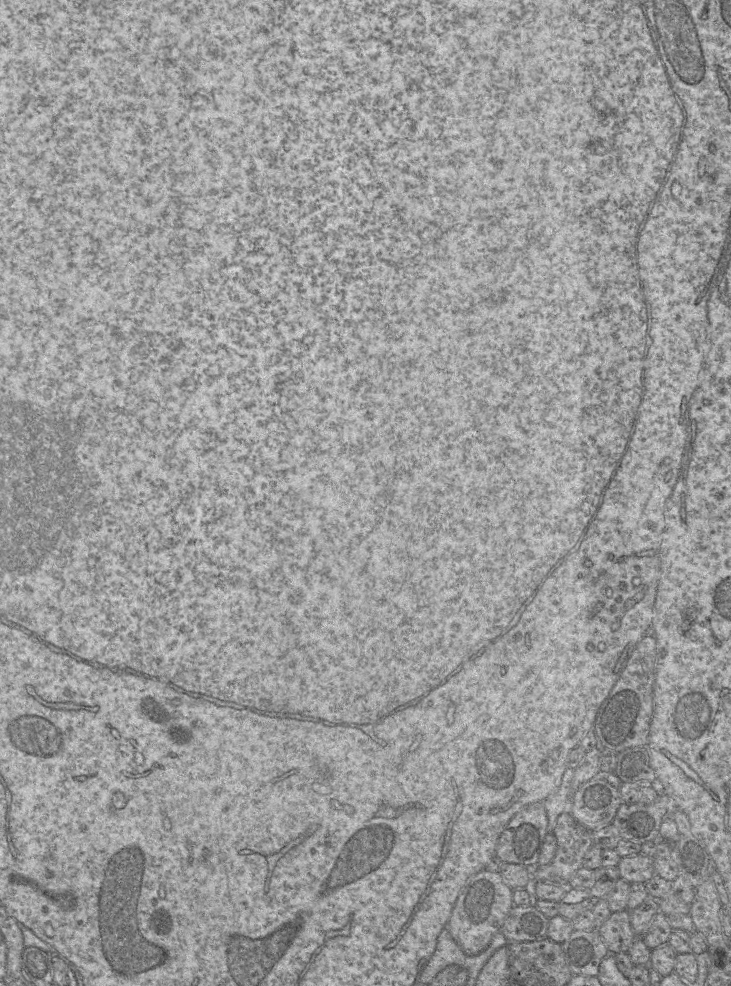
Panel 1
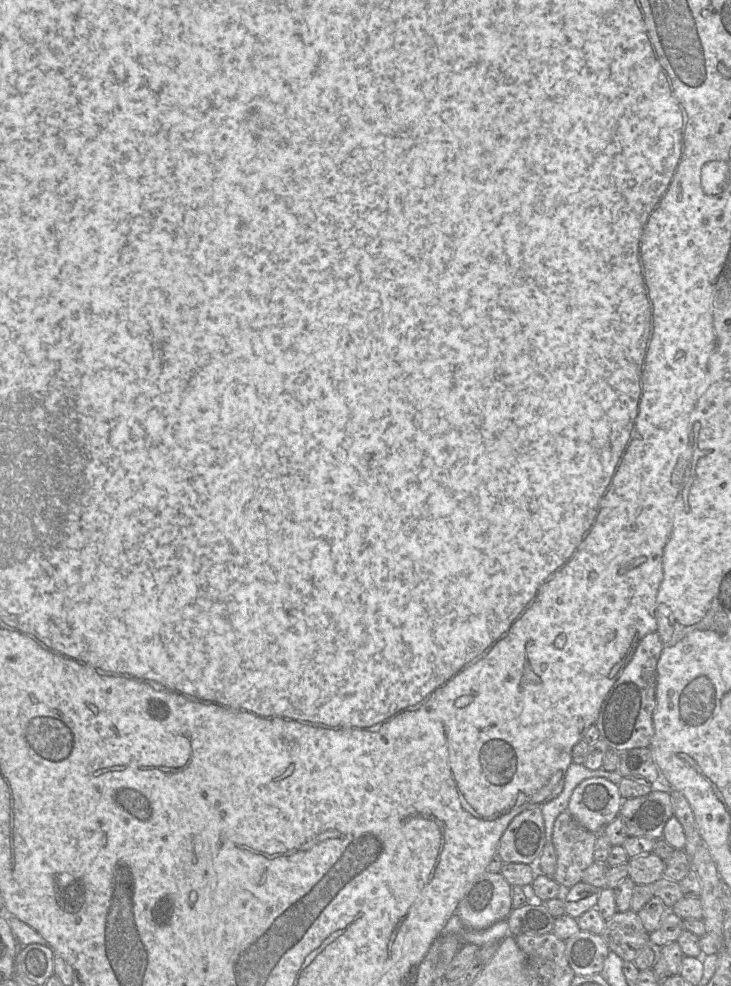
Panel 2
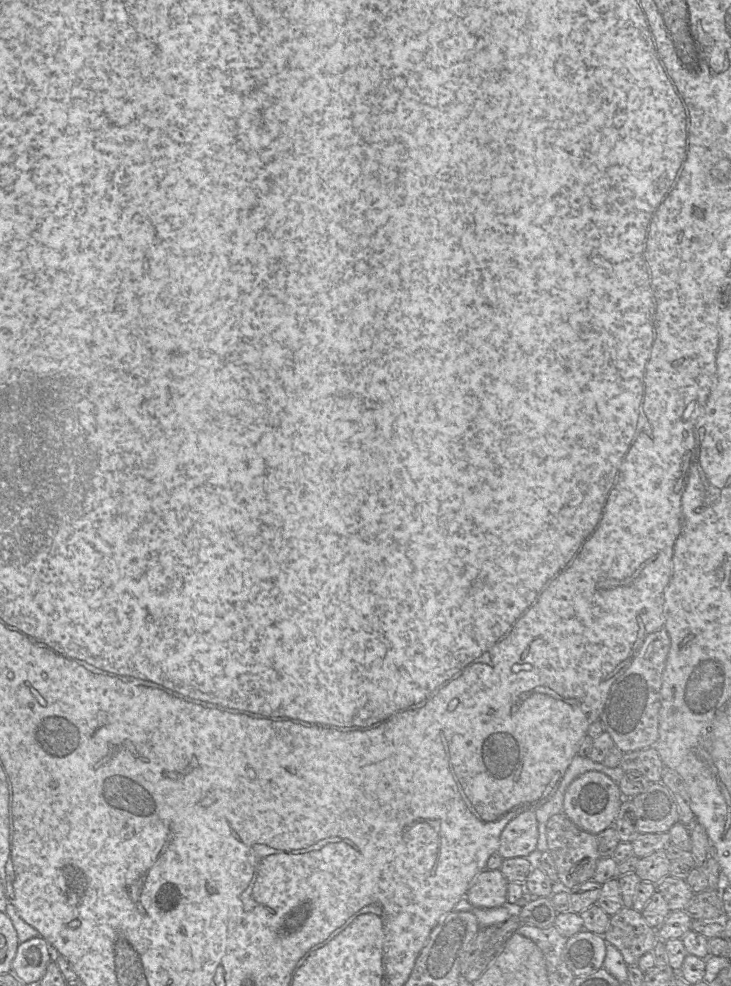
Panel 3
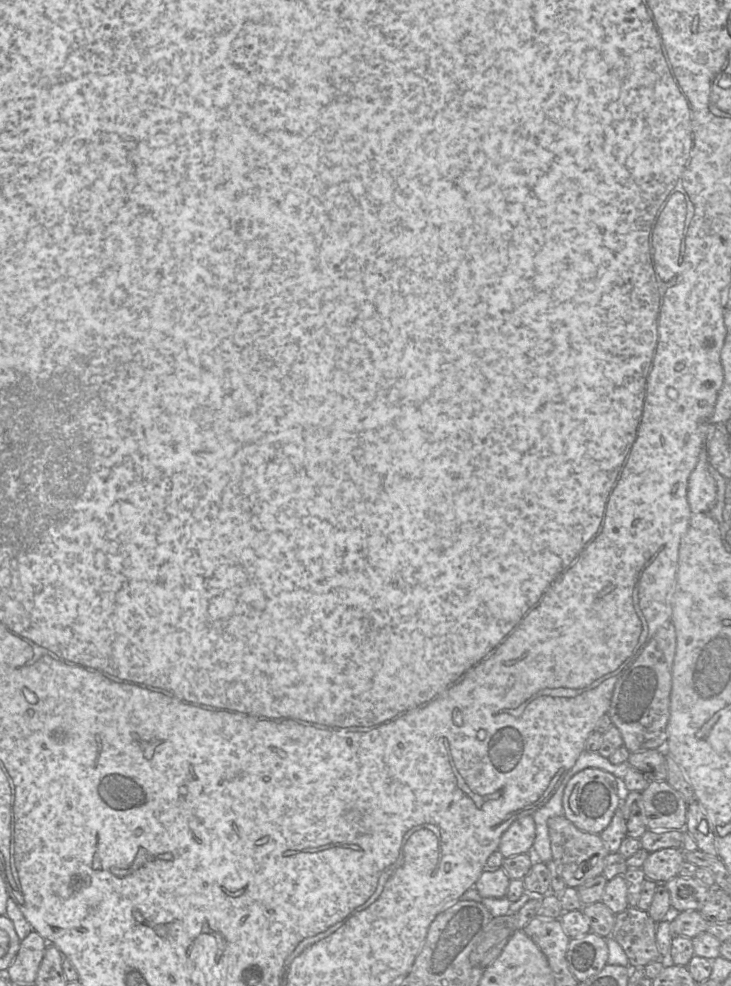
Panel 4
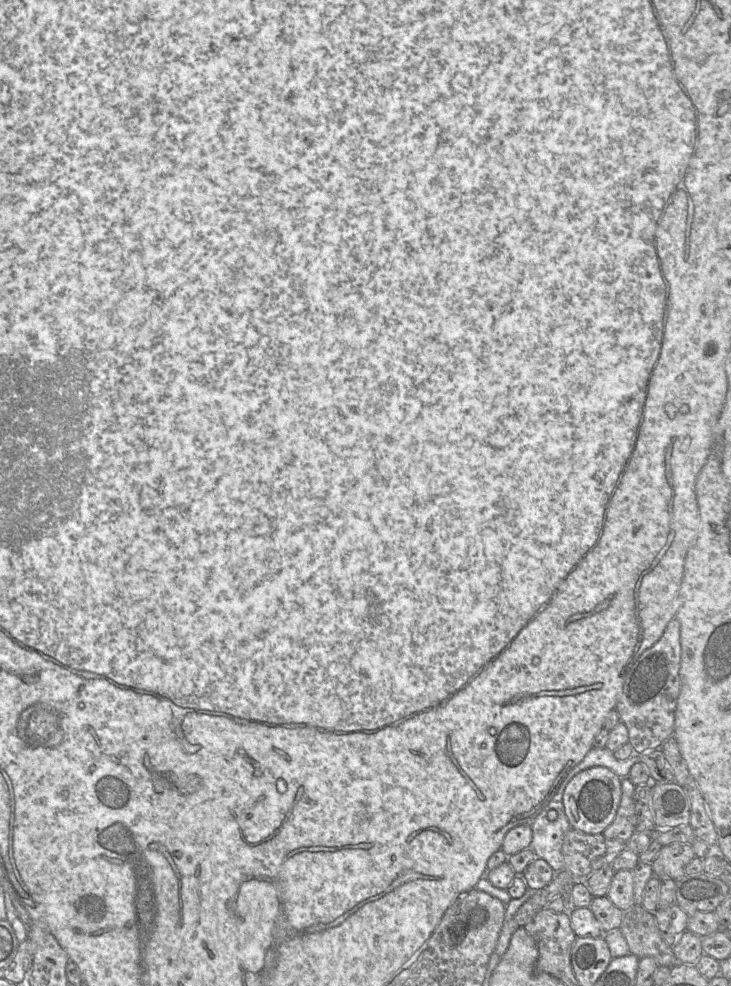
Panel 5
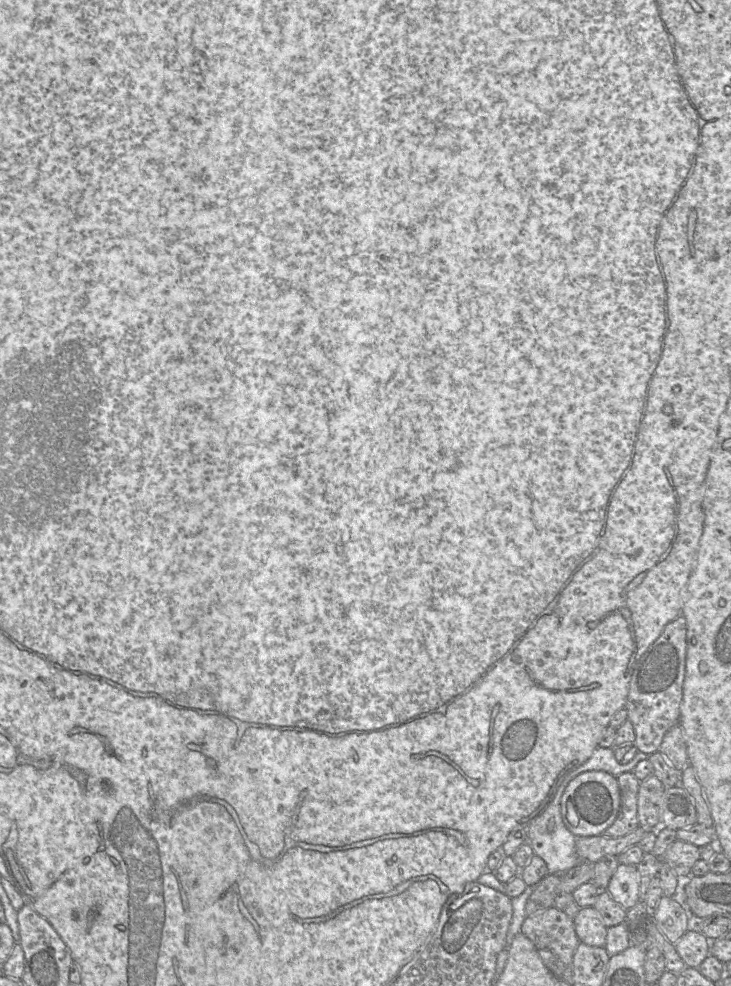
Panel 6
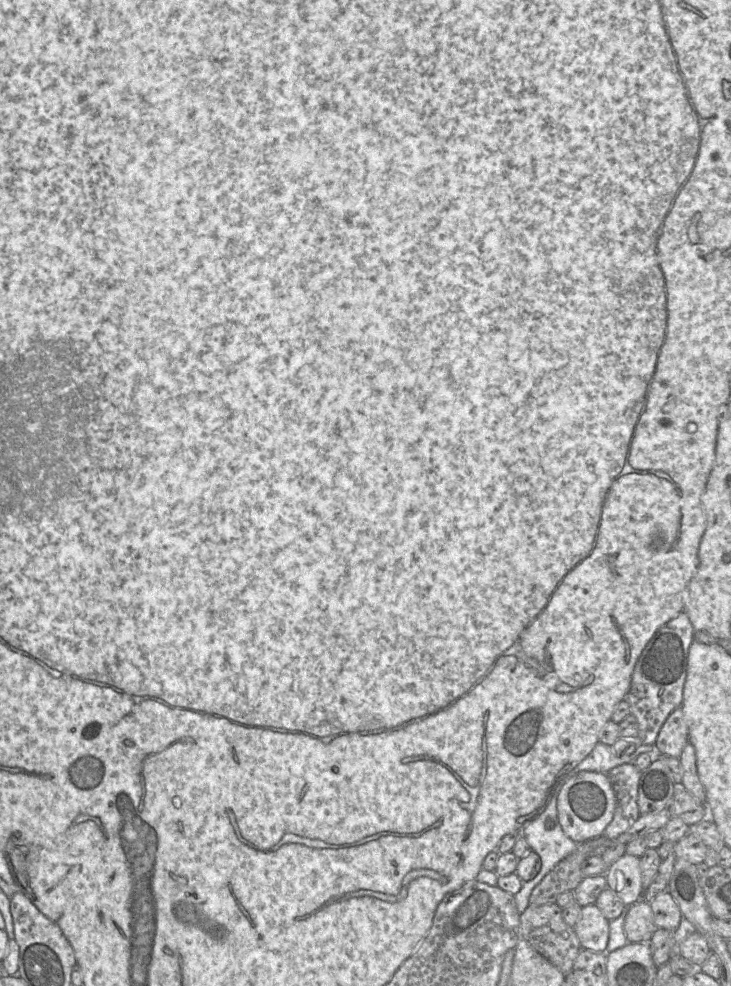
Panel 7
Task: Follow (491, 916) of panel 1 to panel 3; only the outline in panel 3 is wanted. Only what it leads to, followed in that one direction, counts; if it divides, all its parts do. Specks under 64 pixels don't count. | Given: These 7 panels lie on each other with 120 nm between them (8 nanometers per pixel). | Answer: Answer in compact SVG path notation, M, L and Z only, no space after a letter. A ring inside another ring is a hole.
M484 869L470 885L466 898L476 908L495 908L506 905L508 883L500 869Z

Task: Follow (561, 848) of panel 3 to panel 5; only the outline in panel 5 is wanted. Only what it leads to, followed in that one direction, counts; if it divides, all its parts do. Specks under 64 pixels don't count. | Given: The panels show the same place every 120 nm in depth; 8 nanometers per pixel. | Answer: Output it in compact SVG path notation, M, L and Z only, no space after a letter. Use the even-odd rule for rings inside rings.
M570 829L563 839L564 869L574 878L587 879L626 849L626 842L607 839L603 833L587 834Z

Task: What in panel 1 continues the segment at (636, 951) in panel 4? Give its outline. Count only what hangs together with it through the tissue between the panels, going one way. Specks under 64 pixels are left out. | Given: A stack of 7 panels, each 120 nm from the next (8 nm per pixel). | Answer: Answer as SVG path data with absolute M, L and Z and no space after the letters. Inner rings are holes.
M630 911L612 912L597 928L611 954L627 953L636 935L630 922Z

